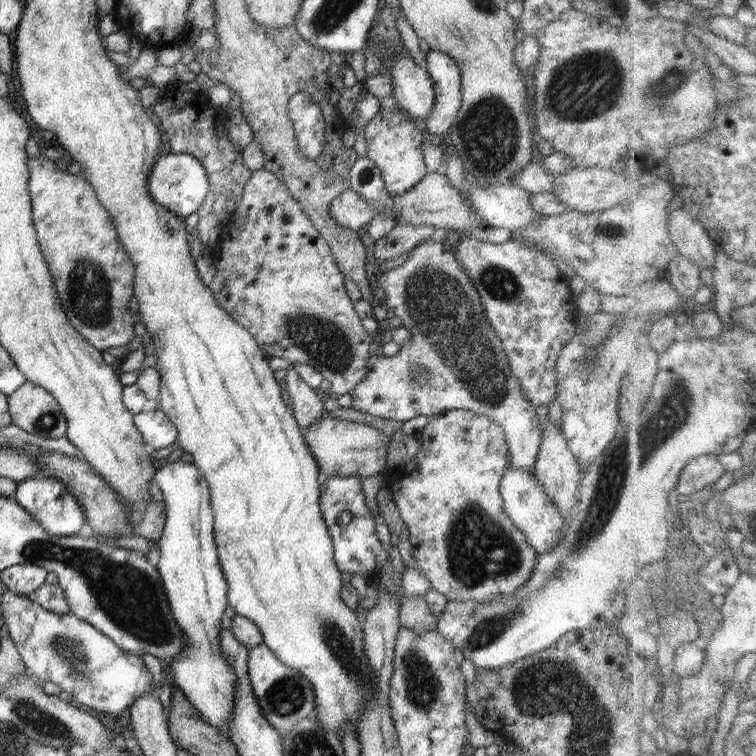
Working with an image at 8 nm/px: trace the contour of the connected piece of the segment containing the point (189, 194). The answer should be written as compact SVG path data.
M162 154L156 158L150 176L148 176L148 193L154 203L166 211L182 218L198 213L209 192L209 179L204 166L192 155Z

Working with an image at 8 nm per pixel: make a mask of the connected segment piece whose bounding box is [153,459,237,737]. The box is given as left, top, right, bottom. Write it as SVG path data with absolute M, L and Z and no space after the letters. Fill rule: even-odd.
M167 462L155 472L155 483L163 494L165 506L165 525L159 538L160 559L156 568L162 581L168 605L174 615L176 625L186 637L186 648L178 654L178 658L170 663L171 676L174 686L183 693L188 702L199 712L204 722L217 728L229 737L229 722L233 712L236 694L236 674L230 668L230 663L222 658L218 633L222 628L222 618L228 606L227 580L218 560L217 544L214 538L214 517L210 500L210 493L205 476L192 463Z

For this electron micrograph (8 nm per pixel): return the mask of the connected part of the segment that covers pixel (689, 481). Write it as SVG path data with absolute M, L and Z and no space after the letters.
M702 455L691 460L682 471L676 493L693 495L699 490L716 485L718 480L728 472L721 463L719 455Z

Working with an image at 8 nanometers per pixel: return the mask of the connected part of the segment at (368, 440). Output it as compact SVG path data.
M320 417L314 426L301 428L306 444L318 463L321 480L332 476L357 476L363 479L385 472L390 437L366 424Z

